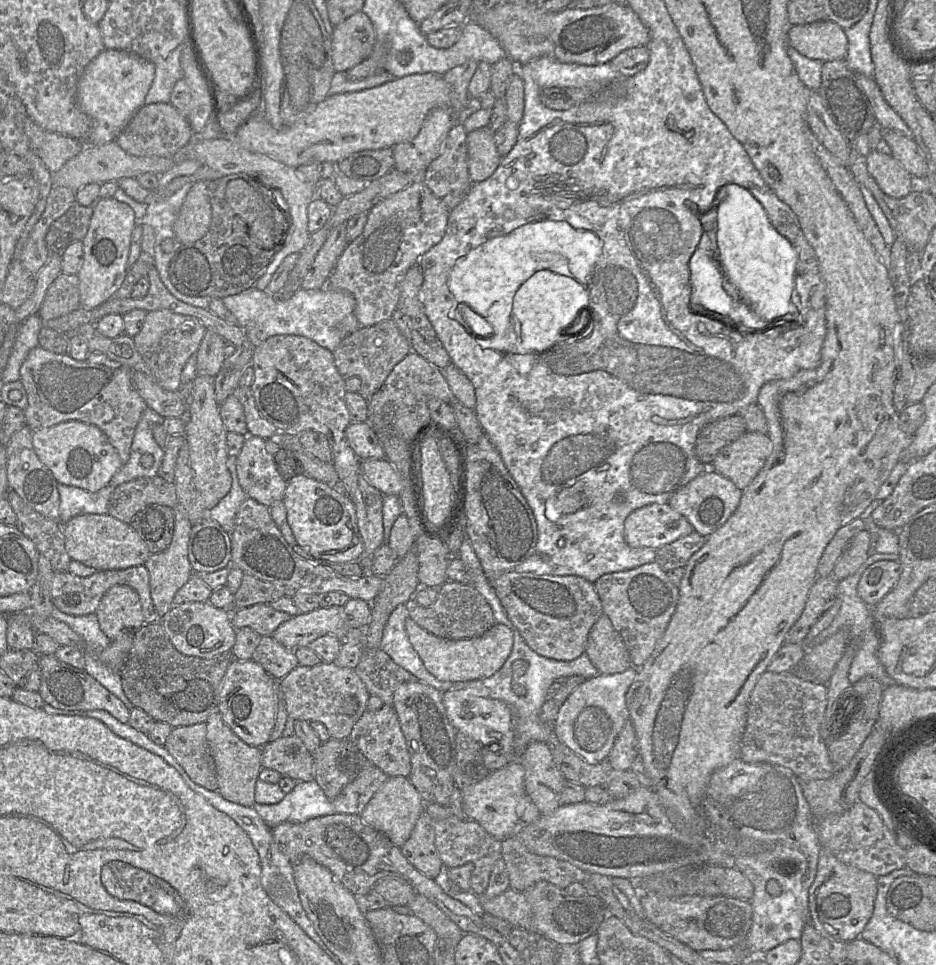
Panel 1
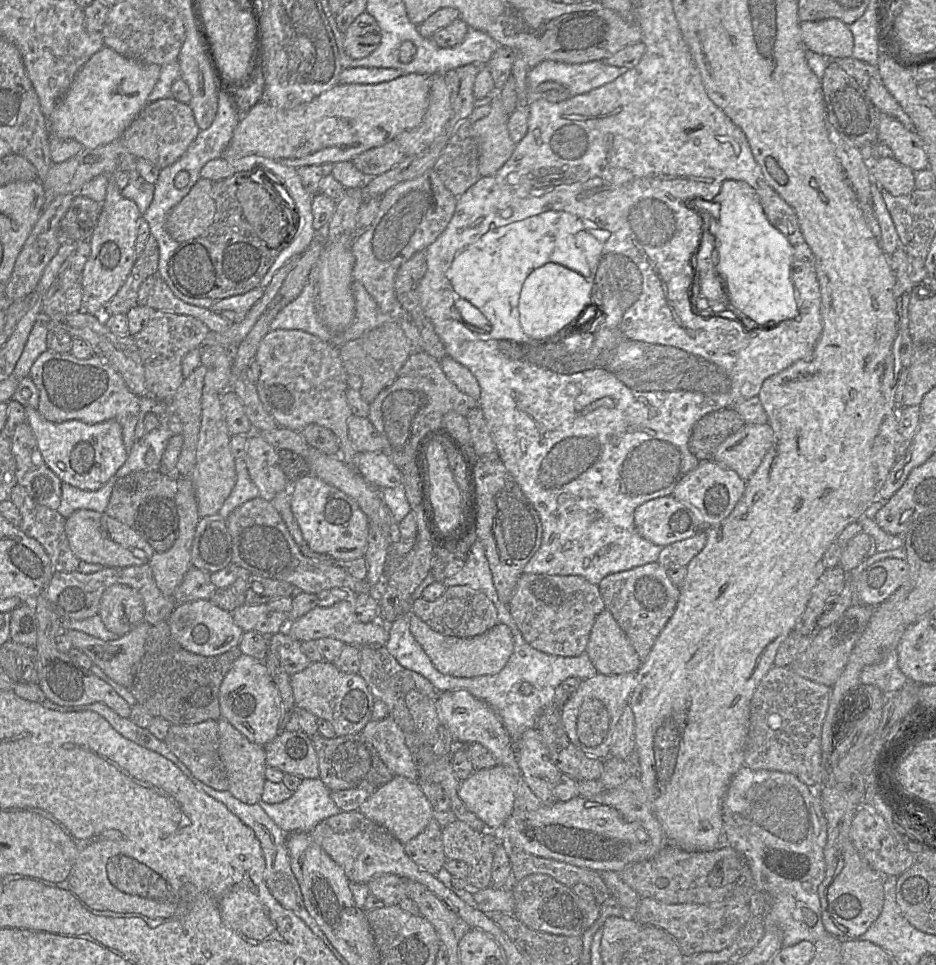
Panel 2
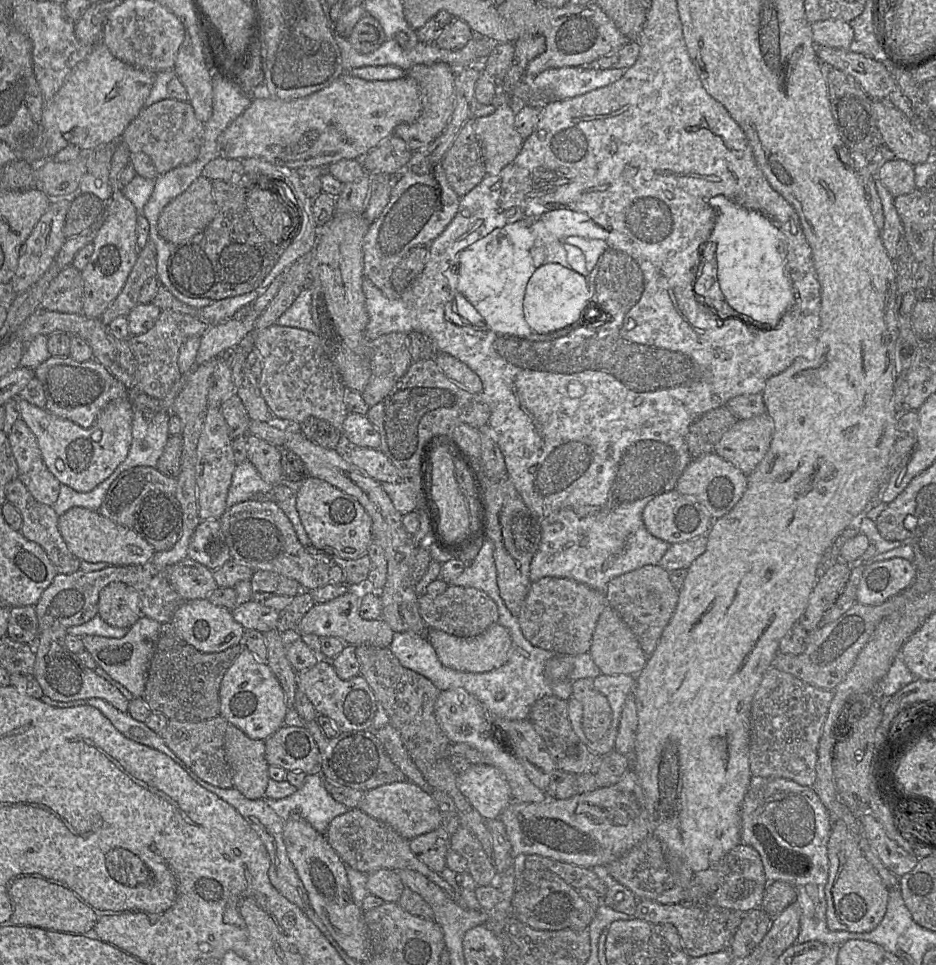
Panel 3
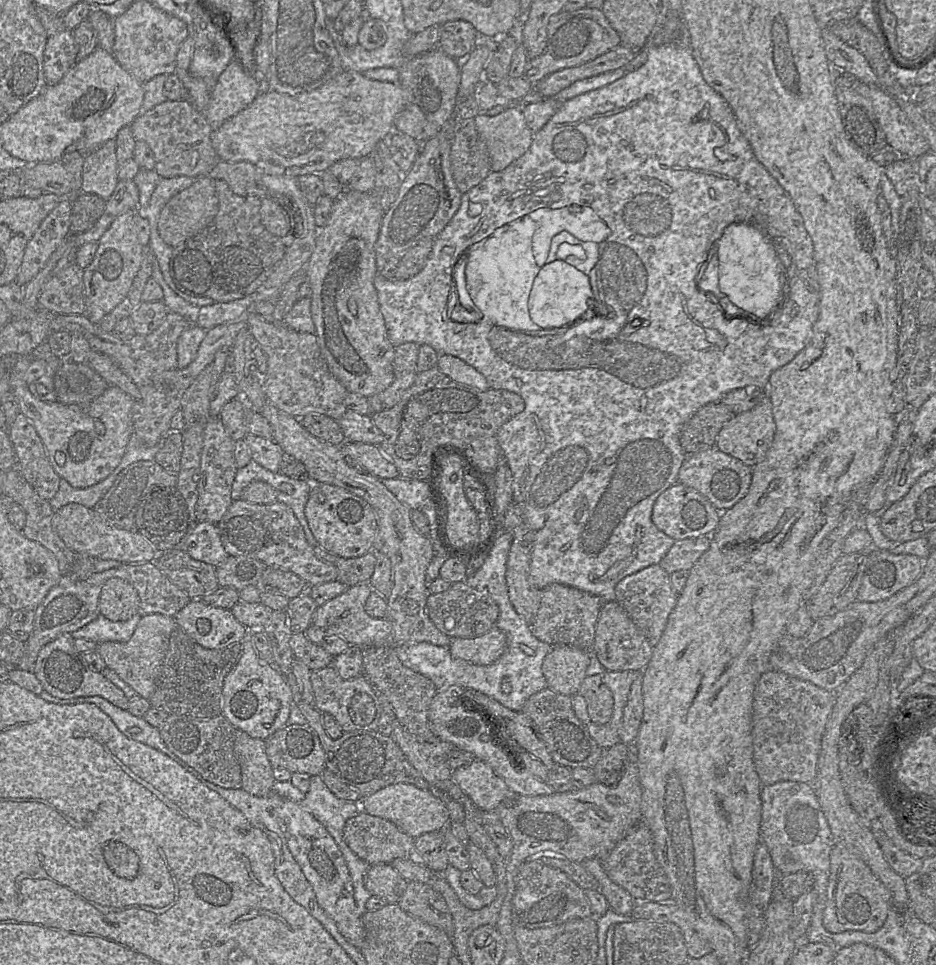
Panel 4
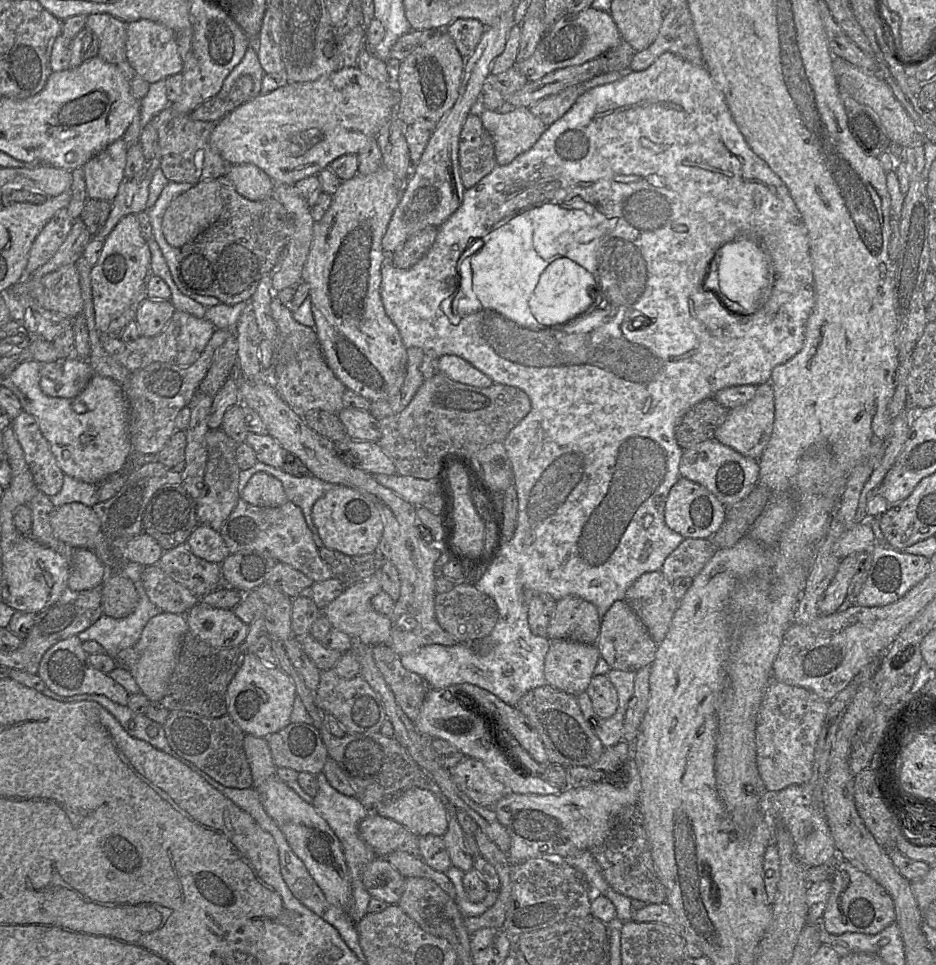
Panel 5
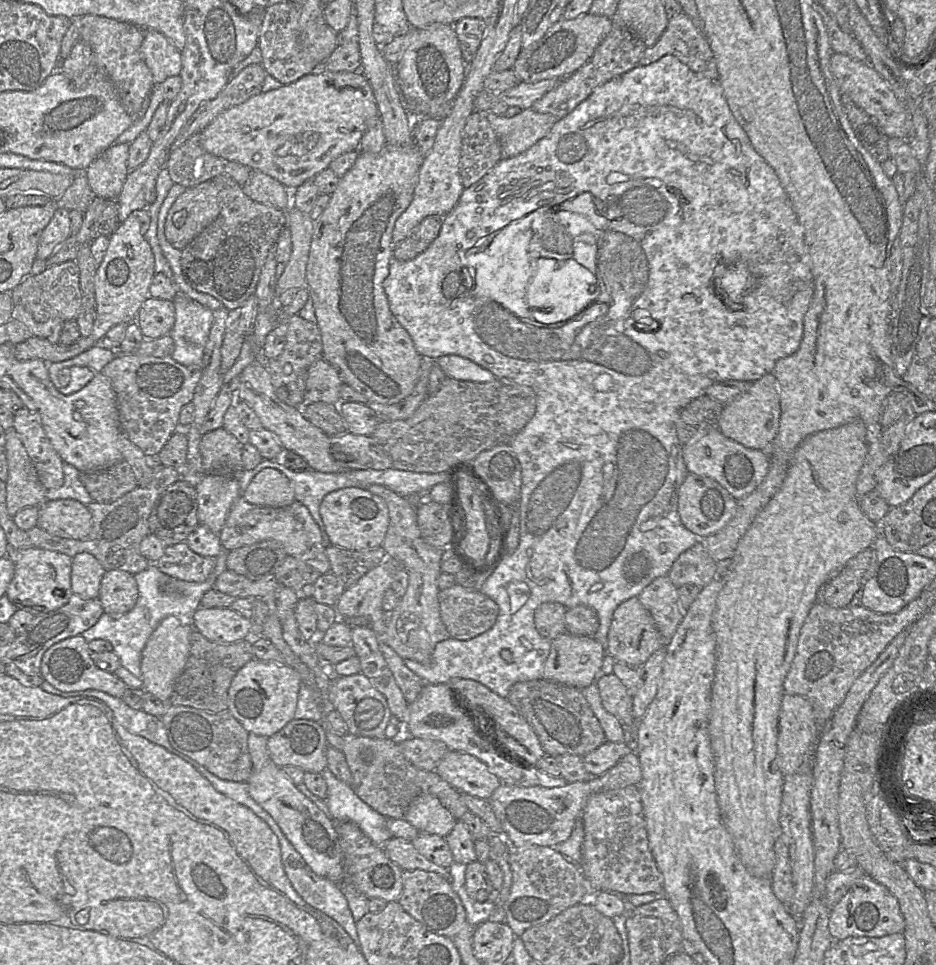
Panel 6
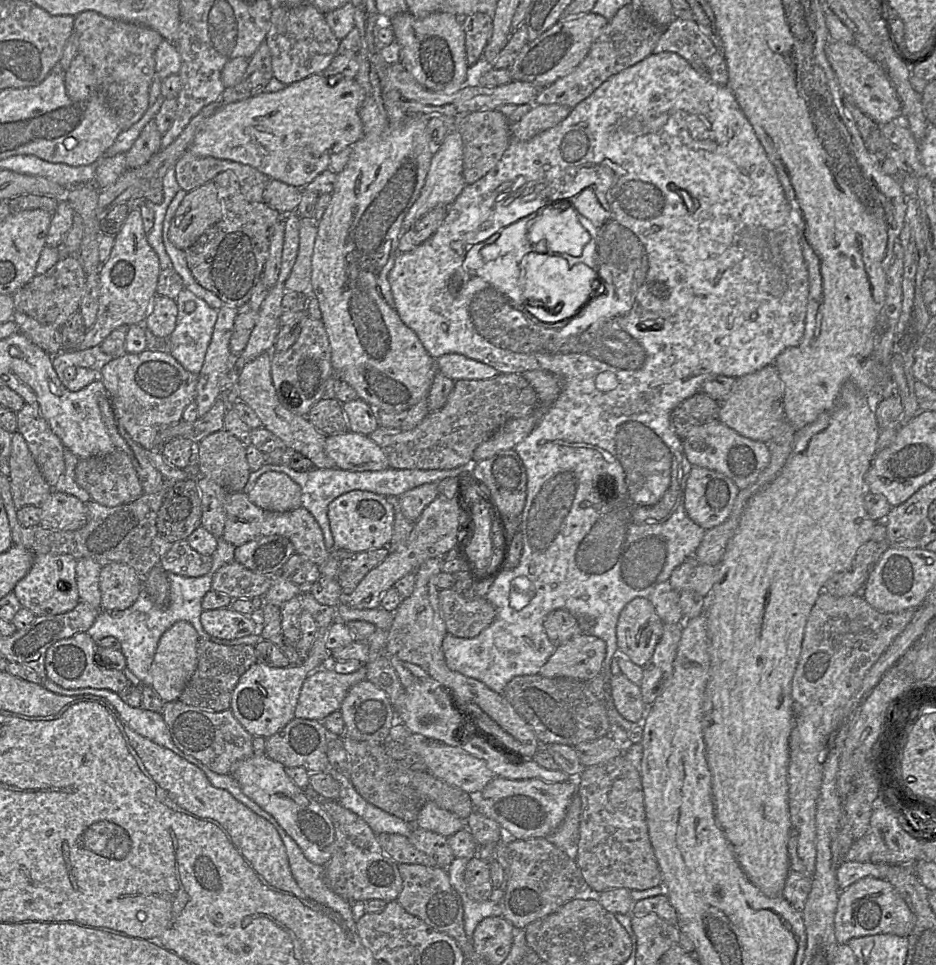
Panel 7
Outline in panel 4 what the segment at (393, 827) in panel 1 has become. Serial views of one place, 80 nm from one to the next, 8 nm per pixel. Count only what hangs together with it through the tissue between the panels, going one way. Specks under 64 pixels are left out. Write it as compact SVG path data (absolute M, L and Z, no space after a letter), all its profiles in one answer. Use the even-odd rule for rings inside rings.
M397 783L383 787L375 793L362 798L360 806L364 812L370 815L391 821L412 838L426 832L443 831L449 823L445 804L428 789L420 789L409 783Z

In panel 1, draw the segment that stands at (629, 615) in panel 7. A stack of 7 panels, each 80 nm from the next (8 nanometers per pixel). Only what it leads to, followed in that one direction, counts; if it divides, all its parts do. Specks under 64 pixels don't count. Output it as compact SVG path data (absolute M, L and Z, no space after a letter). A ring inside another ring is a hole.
M604 613L588 635L585 653L601 674L622 673L633 667L622 637Z

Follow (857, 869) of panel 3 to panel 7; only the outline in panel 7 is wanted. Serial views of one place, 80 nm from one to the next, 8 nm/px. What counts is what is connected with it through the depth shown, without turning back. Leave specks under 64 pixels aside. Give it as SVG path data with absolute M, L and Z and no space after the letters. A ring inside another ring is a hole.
M865 877L840 890L834 917L835 937L839 944L852 938L877 934L895 934L908 937L915 926L915 916L904 899L885 879Z

